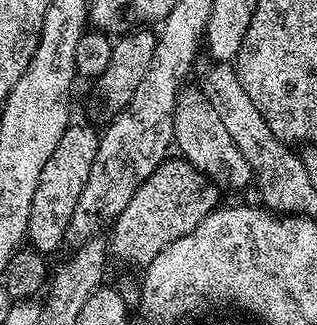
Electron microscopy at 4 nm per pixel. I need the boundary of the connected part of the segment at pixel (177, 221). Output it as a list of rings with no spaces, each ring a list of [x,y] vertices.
[[[184,158],[166,159],[164,164],[151,173],[139,187],[137,193],[123,206],[123,210],[117,213],[113,223],[113,244],[111,240],[111,252],[118,256],[125,264],[141,264],[147,266],[161,251],[171,242],[183,238],[183,234],[191,234],[207,214],[211,214],[213,209],[218,207],[216,183],[211,182],[210,177],[201,172],[200,169],[193,167],[188,160]]]

